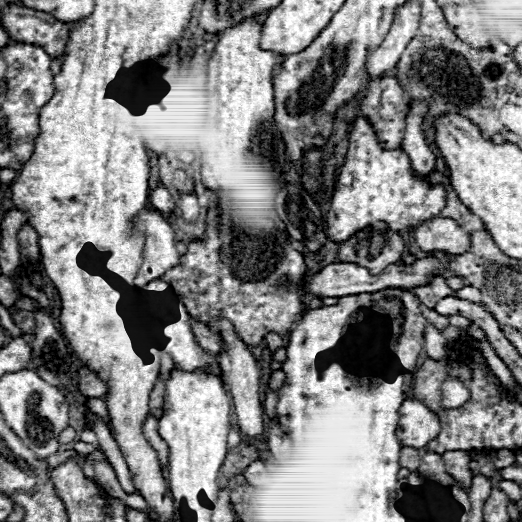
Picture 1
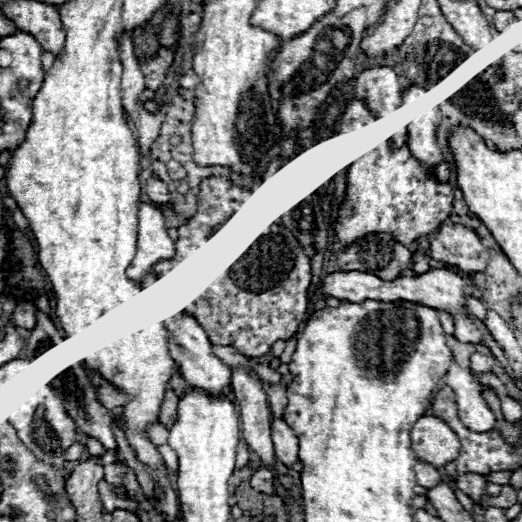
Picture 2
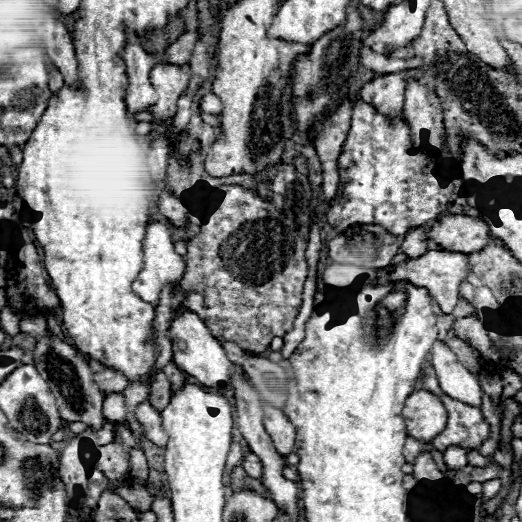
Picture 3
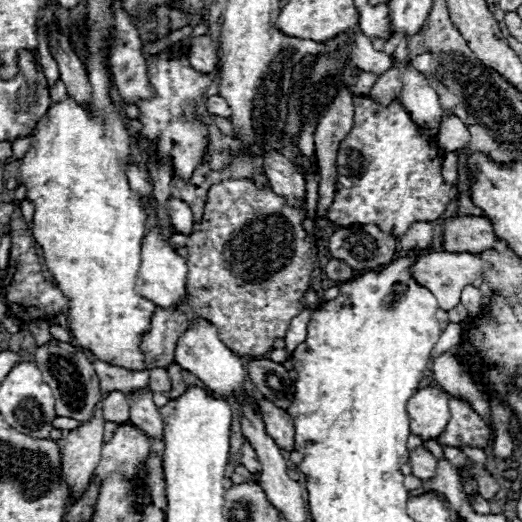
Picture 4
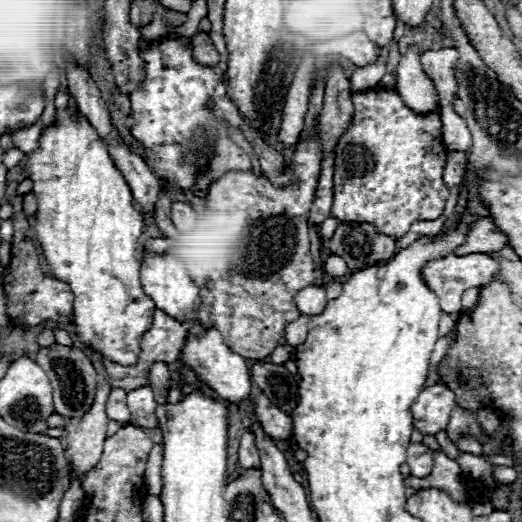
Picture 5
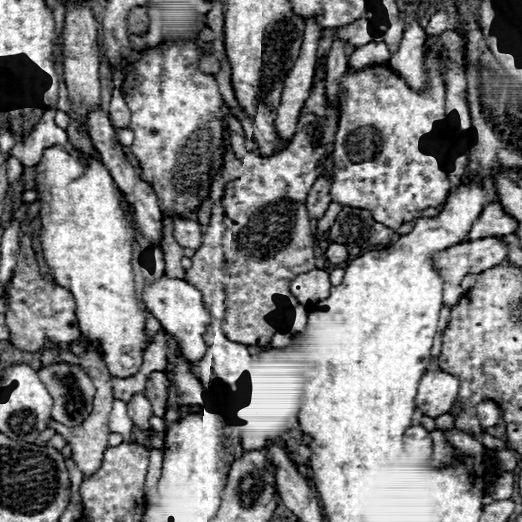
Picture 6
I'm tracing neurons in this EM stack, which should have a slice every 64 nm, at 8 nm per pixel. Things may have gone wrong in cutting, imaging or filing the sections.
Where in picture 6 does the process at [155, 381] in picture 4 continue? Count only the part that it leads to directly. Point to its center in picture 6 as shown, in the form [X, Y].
[157, 387]

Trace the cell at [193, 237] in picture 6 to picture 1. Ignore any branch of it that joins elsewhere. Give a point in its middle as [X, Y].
[160, 198]

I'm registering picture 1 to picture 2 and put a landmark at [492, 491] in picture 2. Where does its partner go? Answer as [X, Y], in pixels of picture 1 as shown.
[475, 465]

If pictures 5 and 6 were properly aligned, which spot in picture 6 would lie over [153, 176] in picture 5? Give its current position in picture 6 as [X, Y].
[152, 189]

